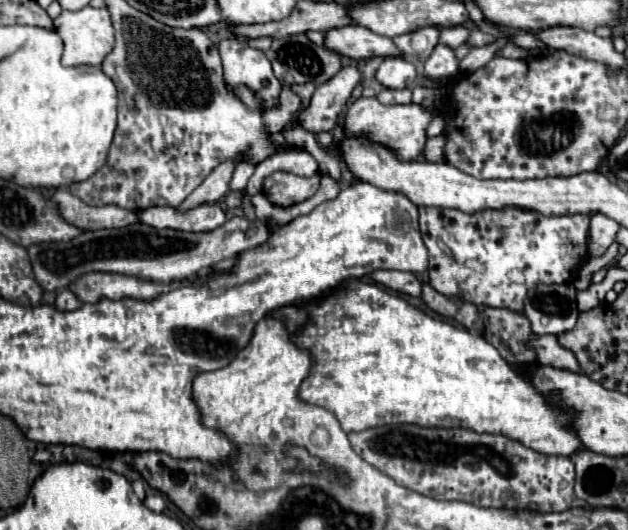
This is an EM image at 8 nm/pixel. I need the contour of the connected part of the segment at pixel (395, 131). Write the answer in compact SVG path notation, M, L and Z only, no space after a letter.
M376 97L356 99L344 115L344 135L346 137L366 137L378 145L386 145L394 151L400 161L414 161L426 143L426 127L432 113L424 111L420 105L382 105Z

